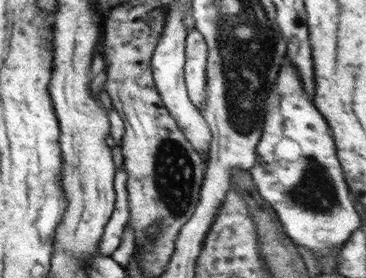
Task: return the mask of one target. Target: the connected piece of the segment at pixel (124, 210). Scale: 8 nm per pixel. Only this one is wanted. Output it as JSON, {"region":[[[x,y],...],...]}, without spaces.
{"region":[[[122,164],[119,172],[117,172],[117,176],[115,176],[114,186],[115,192],[117,192],[115,212],[113,212],[111,220],[109,220],[105,227],[101,238],[102,246],[97,251],[99,255],[107,258],[111,258],[111,254],[120,246],[123,229],[129,220],[127,171],[125,171],[124,164]]]}

